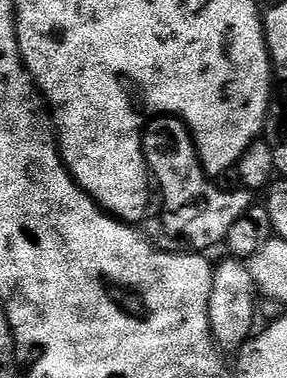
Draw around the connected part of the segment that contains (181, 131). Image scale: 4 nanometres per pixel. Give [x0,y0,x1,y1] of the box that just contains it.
[141,115,254,249]

